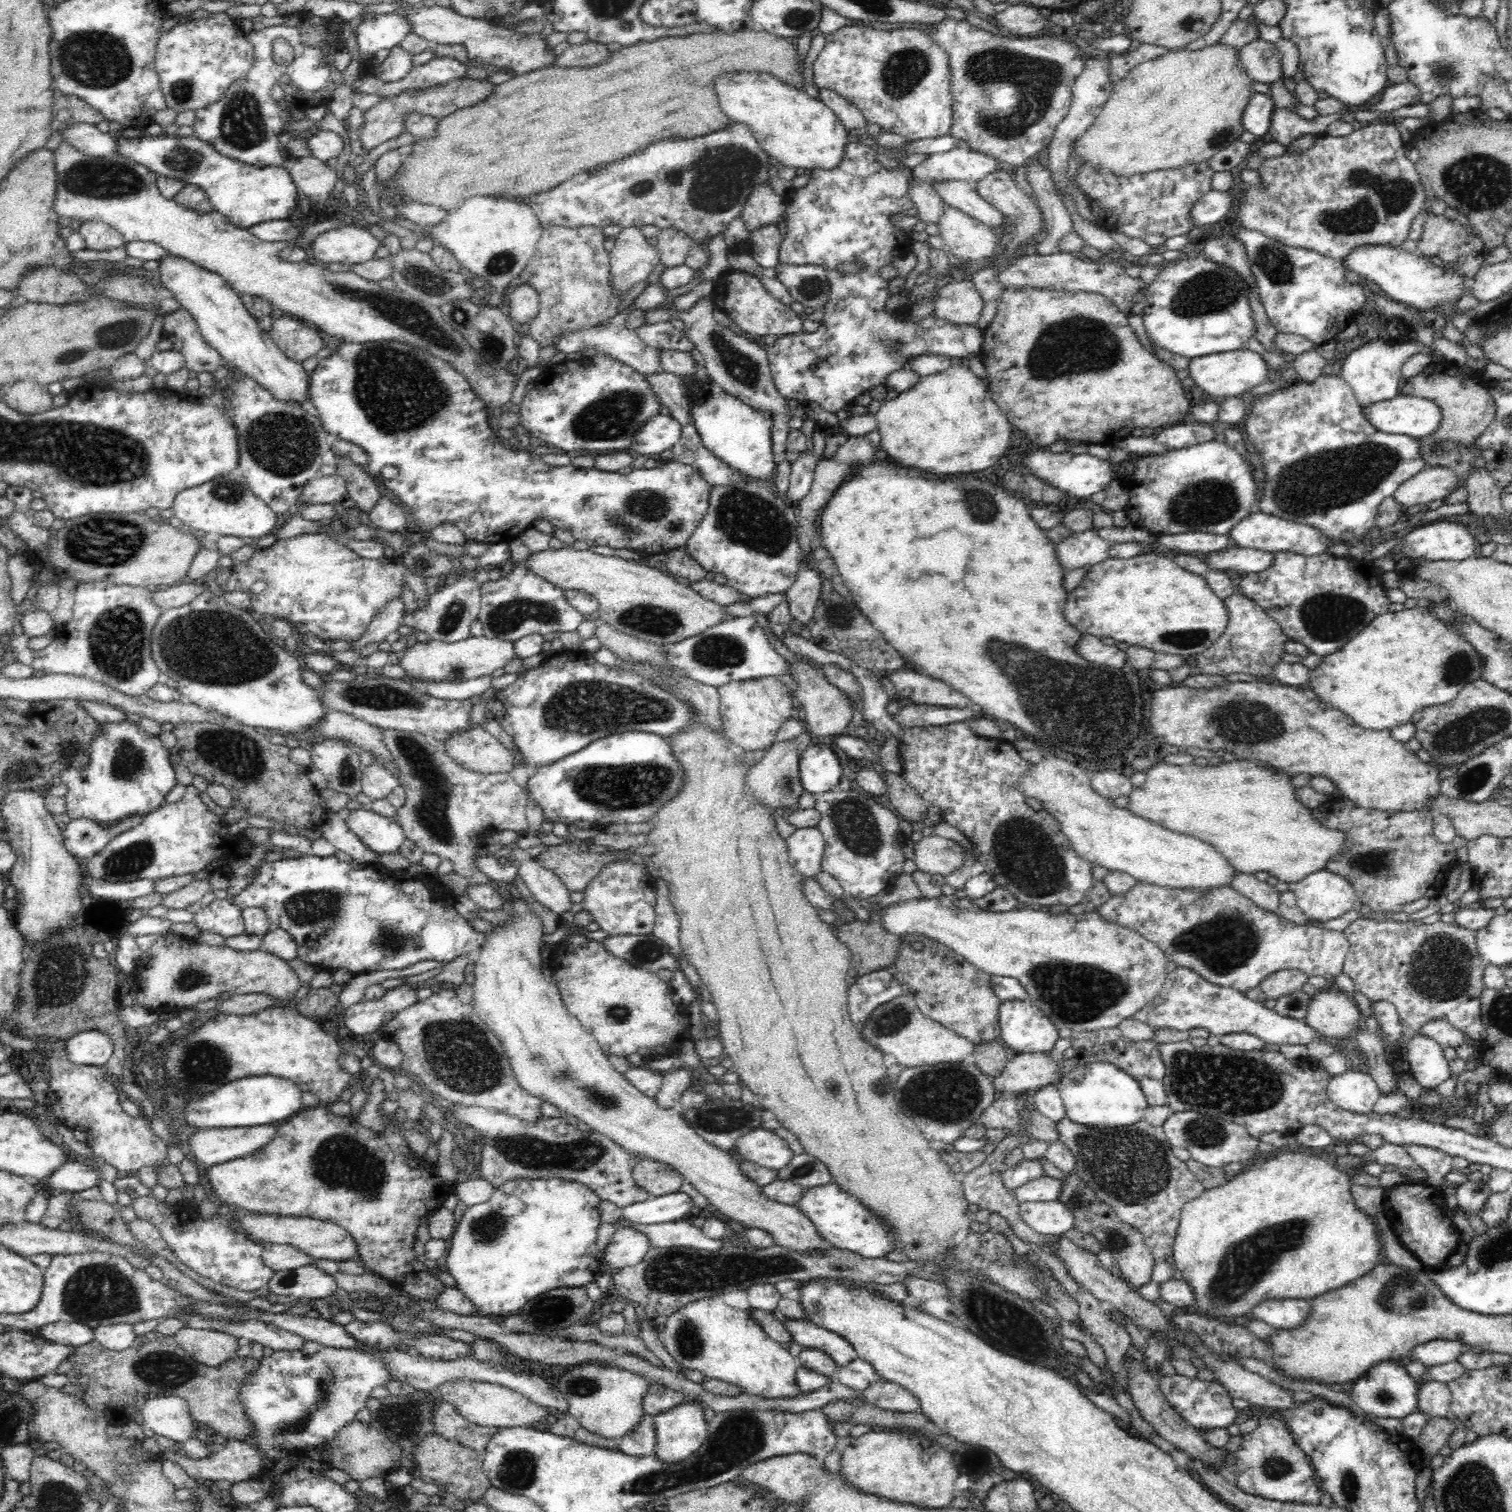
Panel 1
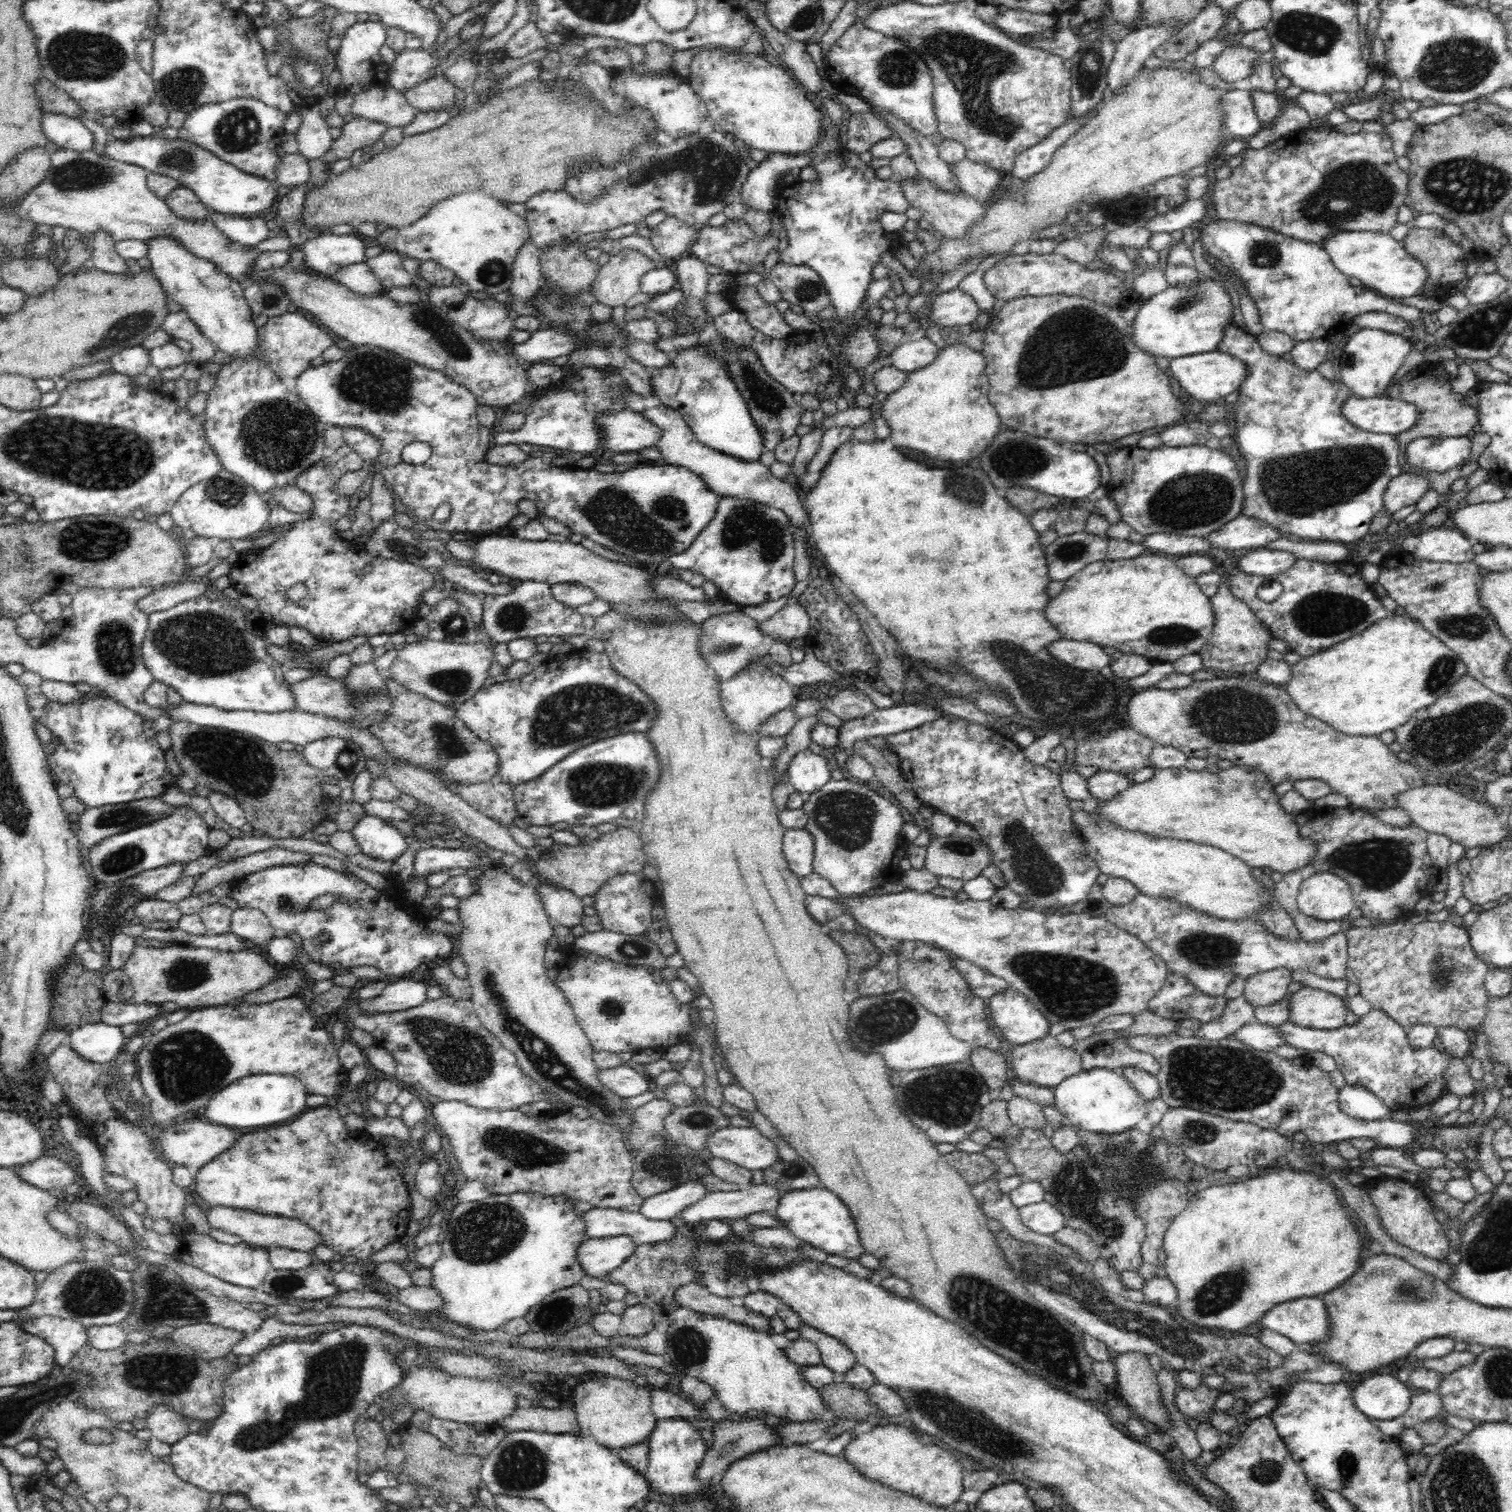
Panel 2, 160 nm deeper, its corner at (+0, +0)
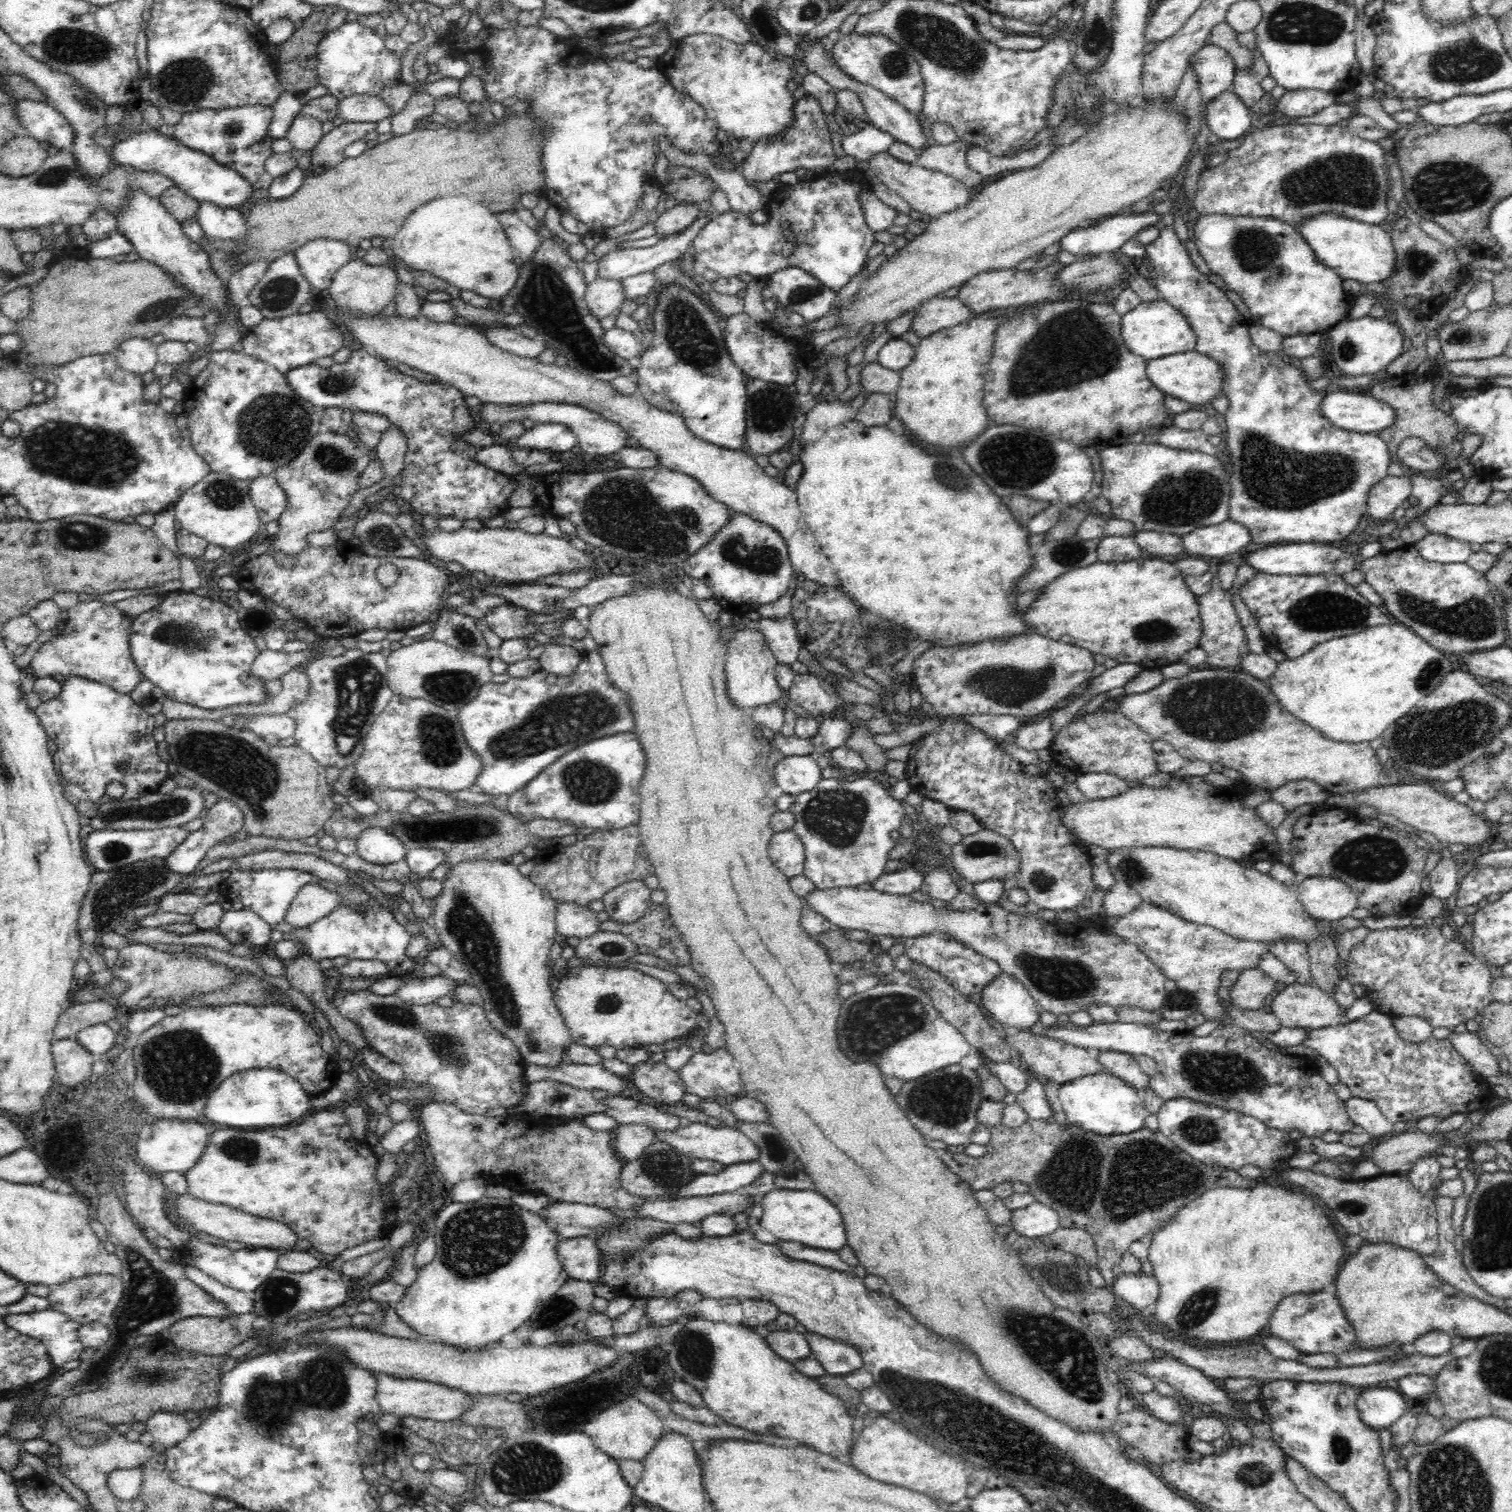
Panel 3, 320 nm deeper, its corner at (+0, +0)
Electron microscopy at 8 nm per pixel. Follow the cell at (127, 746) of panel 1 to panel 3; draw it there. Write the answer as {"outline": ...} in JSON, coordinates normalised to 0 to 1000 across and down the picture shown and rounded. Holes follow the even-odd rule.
{"outline":[[[46,447],[44,448],[43,450],[40,451],[40,458],[38,458],[38,461],[36,461],[34,463],[28,464],[26,467],[22,470],[22,472],[25,474],[25,476],[26,476],[28,481],[30,482],[32,488],[33,488],[33,489],[36,489],[37,491],[38,497],[34,500],[36,507],[37,507],[41,517],[53,519],[54,522],[57,523],[58,528],[63,530],[63,532],[67,532],[67,530],[71,530],[74,528],[70,526],[69,521],[71,519],[73,519],[73,517],[75,517],[75,516],[77,516],[77,517],[80,517],[83,521],[83,523],[79,528],[87,529],[95,526],[95,524],[104,524],[104,522],[106,519],[112,515],[110,505],[107,503],[107,501],[104,499],[104,498],[103,498],[104,491],[103,491],[102,486],[101,485],[103,482],[103,475],[102,474],[98,472],[97,470],[94,469],[94,467],[90,466],[85,460],[79,459],[77,457],[77,456],[69,452],[66,452],[65,451],[62,451],[52,447]],[[79,505],[83,505],[83,508],[82,508],[82,509],[79,509]]]}

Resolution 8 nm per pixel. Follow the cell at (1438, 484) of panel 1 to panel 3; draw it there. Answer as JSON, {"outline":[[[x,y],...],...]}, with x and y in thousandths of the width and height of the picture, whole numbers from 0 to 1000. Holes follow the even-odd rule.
{"outline":[[[918,314],[905,324],[905,342],[914,345],[921,340],[925,335],[931,334],[934,319],[931,315]]]}

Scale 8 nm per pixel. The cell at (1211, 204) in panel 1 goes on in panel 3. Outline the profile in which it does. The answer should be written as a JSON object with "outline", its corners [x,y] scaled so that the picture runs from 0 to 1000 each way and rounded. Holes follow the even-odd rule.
{"outline":[[[763,139],[756,142],[744,140],[718,147],[707,153],[700,160],[702,166],[710,169],[739,167],[742,161],[751,158],[757,151],[765,149],[767,142]]]}

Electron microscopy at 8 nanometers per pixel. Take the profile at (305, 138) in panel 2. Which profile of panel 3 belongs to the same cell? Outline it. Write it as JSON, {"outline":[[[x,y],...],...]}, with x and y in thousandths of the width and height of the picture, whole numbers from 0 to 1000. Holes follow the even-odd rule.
{"outline":[[[198,75],[192,82],[192,86],[187,91],[192,93],[197,99],[206,100],[214,90],[213,83],[214,81],[208,77]]]}

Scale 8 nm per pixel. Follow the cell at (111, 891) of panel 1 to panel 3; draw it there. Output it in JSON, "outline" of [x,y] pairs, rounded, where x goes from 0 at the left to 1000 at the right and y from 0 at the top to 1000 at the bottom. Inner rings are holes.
{"outline":[[[144,528],[134,544],[134,548],[127,550],[114,565],[109,567],[111,576],[120,579],[128,577],[138,561],[161,549],[161,538],[153,530]]]}

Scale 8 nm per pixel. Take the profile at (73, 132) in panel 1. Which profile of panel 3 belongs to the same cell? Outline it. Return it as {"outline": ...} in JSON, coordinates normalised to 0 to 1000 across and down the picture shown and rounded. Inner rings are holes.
{"outline":[[[12,65],[11,71],[18,90],[40,99],[46,99],[49,95],[49,85],[34,70],[30,67]]]}

